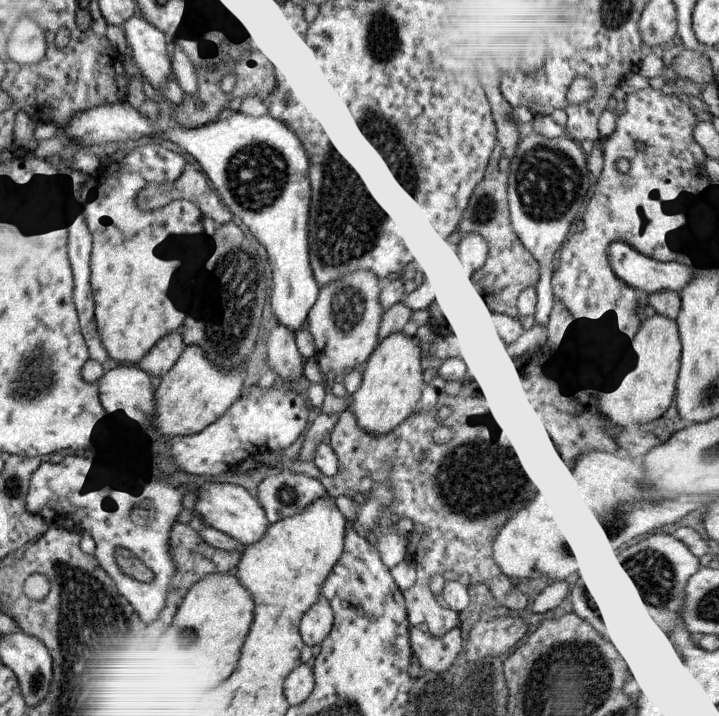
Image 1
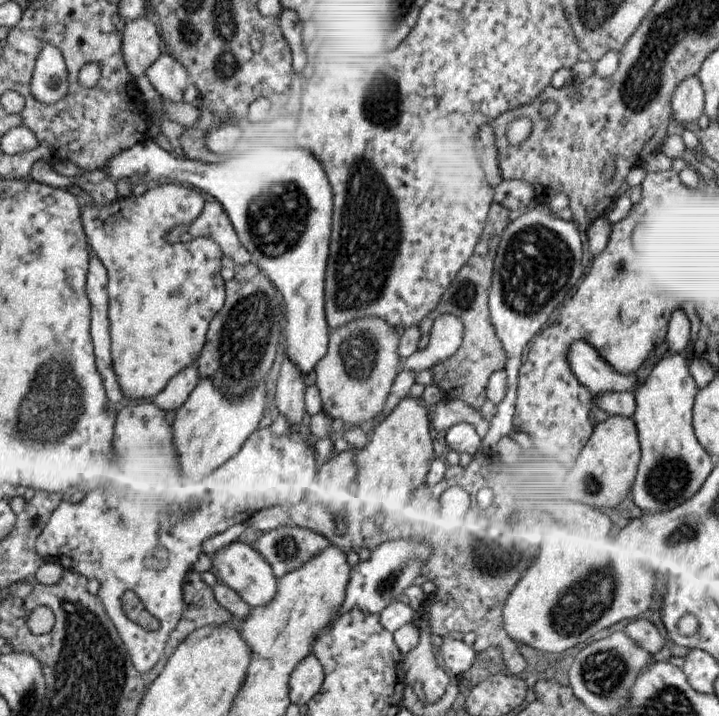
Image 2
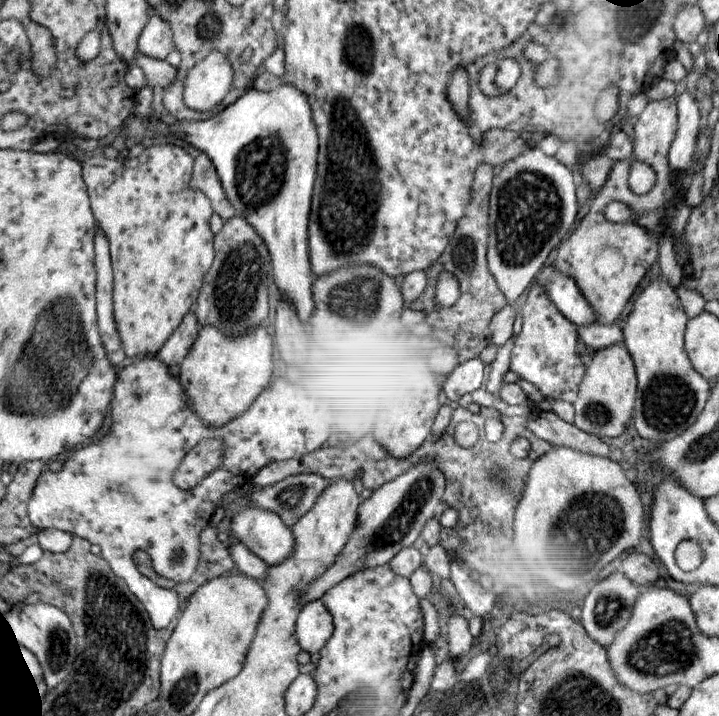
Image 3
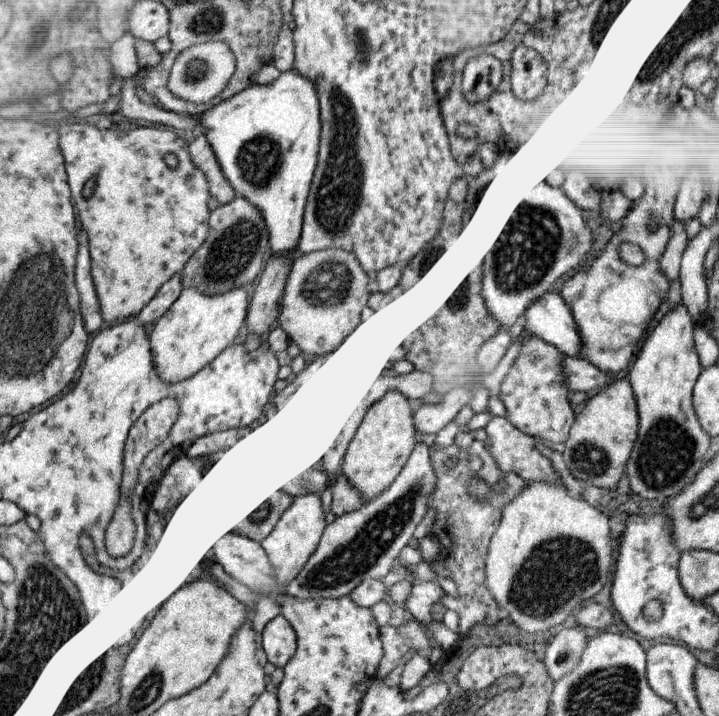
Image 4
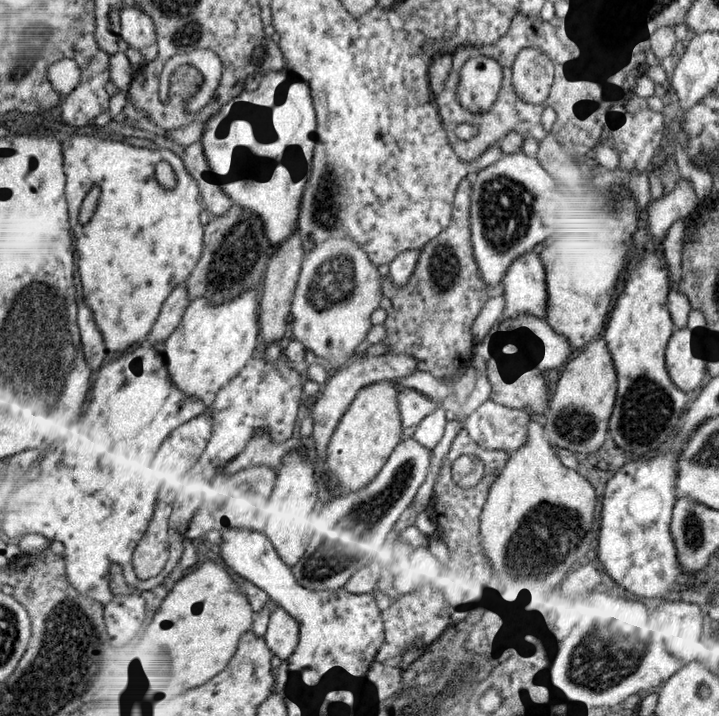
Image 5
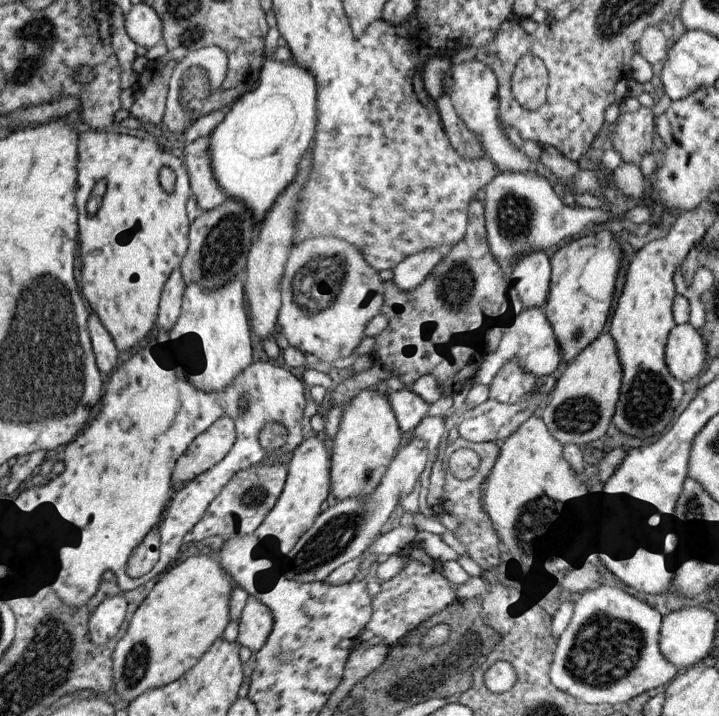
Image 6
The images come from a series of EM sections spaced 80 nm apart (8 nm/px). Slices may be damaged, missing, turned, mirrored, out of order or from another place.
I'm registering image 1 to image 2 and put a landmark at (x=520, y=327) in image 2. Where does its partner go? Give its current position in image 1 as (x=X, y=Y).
(x=545, y=236)

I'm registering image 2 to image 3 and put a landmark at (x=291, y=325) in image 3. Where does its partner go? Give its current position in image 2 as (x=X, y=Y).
(x=297, y=366)

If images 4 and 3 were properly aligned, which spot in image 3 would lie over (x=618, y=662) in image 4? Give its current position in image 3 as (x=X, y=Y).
(x=661, y=613)

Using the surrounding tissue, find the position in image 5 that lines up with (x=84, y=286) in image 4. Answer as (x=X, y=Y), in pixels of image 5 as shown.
(x=82, y=321)

